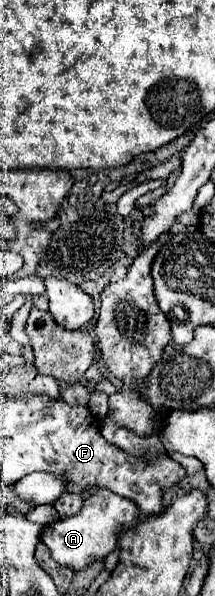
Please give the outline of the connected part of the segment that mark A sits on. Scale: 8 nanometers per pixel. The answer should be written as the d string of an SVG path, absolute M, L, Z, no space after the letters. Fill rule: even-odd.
M95 489L93 493L83 493L83 505L77 515L69 519L57 519L43 527L41 541L51 549L51 557L57 563L81 571L89 567L93 561L105 559L117 547L119 533L123 529L129 529L131 525L137 525L139 517L141 511L133 501L109 489Z

